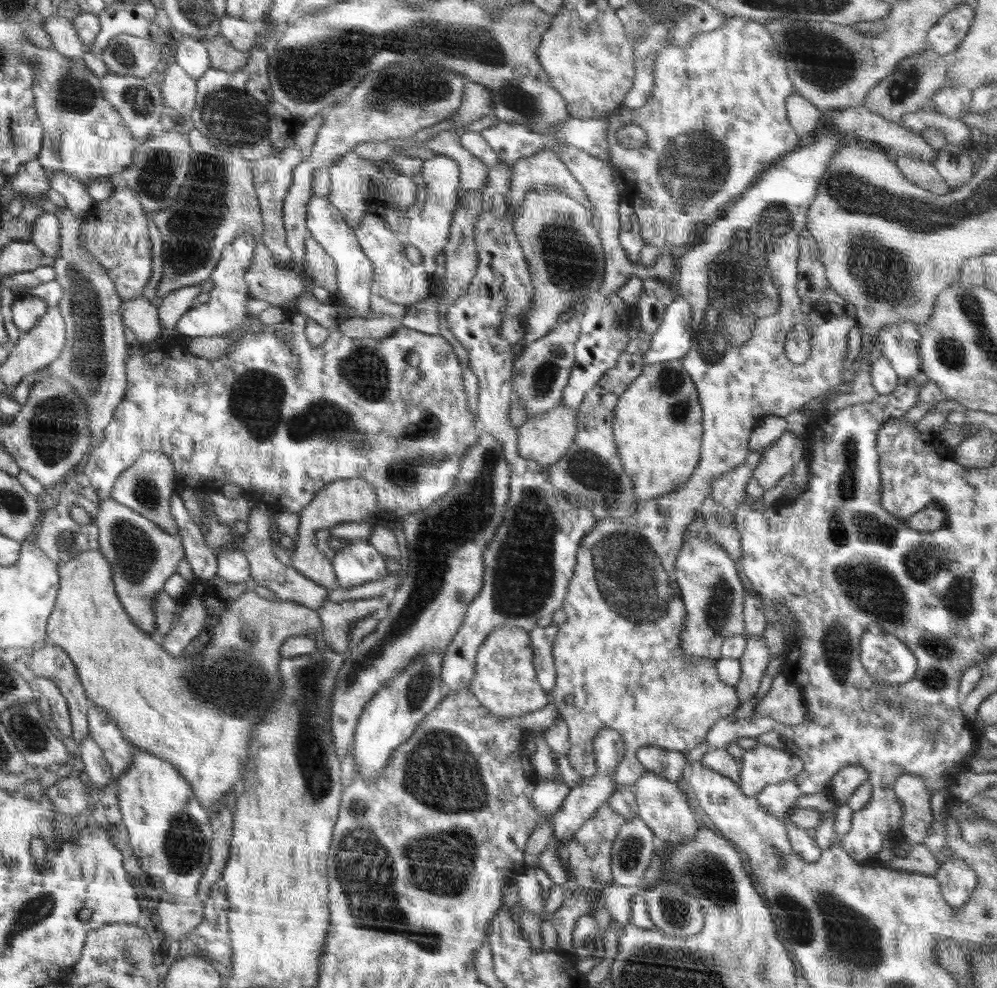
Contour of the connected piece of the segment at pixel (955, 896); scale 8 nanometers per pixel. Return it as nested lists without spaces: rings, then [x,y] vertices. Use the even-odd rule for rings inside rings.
[[[948,858],[940,864],[935,874],[942,893],[942,898],[950,907],[960,908],[968,899],[977,883],[977,874],[963,859]]]

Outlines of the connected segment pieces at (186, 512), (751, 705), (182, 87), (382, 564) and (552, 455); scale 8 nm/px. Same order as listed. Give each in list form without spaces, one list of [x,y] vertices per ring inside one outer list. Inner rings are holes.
[[[172,492],[170,497],[172,516],[178,525],[177,534],[182,539],[186,561],[196,580],[209,580],[217,575],[218,560],[204,540],[204,529],[195,525],[191,510],[186,506],[183,496]]]
[[[762,636],[746,637],[747,645],[743,655],[738,658],[741,662],[741,675],[735,686],[740,698],[740,706],[733,712],[736,718],[748,718],[761,701],[756,692],[761,685],[764,671],[774,656],[770,656],[765,639]],[[744,700],[746,702],[744,703]]]
[[[176,62],[163,67],[166,75],[159,85],[166,104],[182,114],[190,115],[195,107],[197,80]]]
[[[368,540],[346,541],[348,545],[330,551],[330,560],[340,587],[350,588],[388,575],[385,557]]]
[[[558,403],[544,414],[530,417],[525,424],[516,428],[516,452],[524,460],[534,460],[540,465],[550,466],[567,455],[568,449],[574,443],[578,430],[575,410],[570,410],[562,403]]]

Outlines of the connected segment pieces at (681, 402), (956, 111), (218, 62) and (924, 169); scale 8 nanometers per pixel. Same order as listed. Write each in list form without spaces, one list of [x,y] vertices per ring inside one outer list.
[[[681,360],[650,364],[619,395],[612,424],[622,470],[630,475],[636,500],[672,494],[694,473],[700,461],[703,410],[697,388]]]
[[[944,86],[934,93],[933,108],[951,118],[960,119],[969,111],[971,91],[966,86]]]
[[[218,34],[206,40],[207,51],[211,60],[211,66],[226,72],[236,72],[246,66],[250,58],[250,50],[236,50],[226,37]]]
[[[899,155],[895,163],[908,180],[930,192],[943,195],[952,190],[952,187],[946,184],[943,176],[938,174],[934,165],[924,159],[912,155]]]

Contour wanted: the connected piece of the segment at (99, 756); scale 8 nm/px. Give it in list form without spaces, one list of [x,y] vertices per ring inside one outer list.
[[[90,734],[83,738],[79,744],[80,758],[82,762],[78,765],[78,771],[83,771],[89,778],[89,784],[103,790],[106,784],[112,782],[111,768],[105,759],[103,750],[93,741]]]

